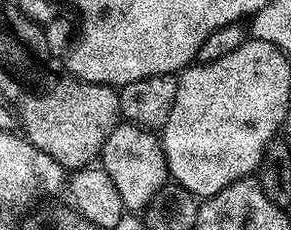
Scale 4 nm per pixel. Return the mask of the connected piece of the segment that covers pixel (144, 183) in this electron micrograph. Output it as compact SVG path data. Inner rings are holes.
M127 121L121 122L112 130L110 137L106 137L106 145L102 152L102 168L114 181L122 205L129 212L143 212L148 202L161 191L165 183L169 182L168 162L164 156L164 144L156 139L151 130L146 127L136 127Z

